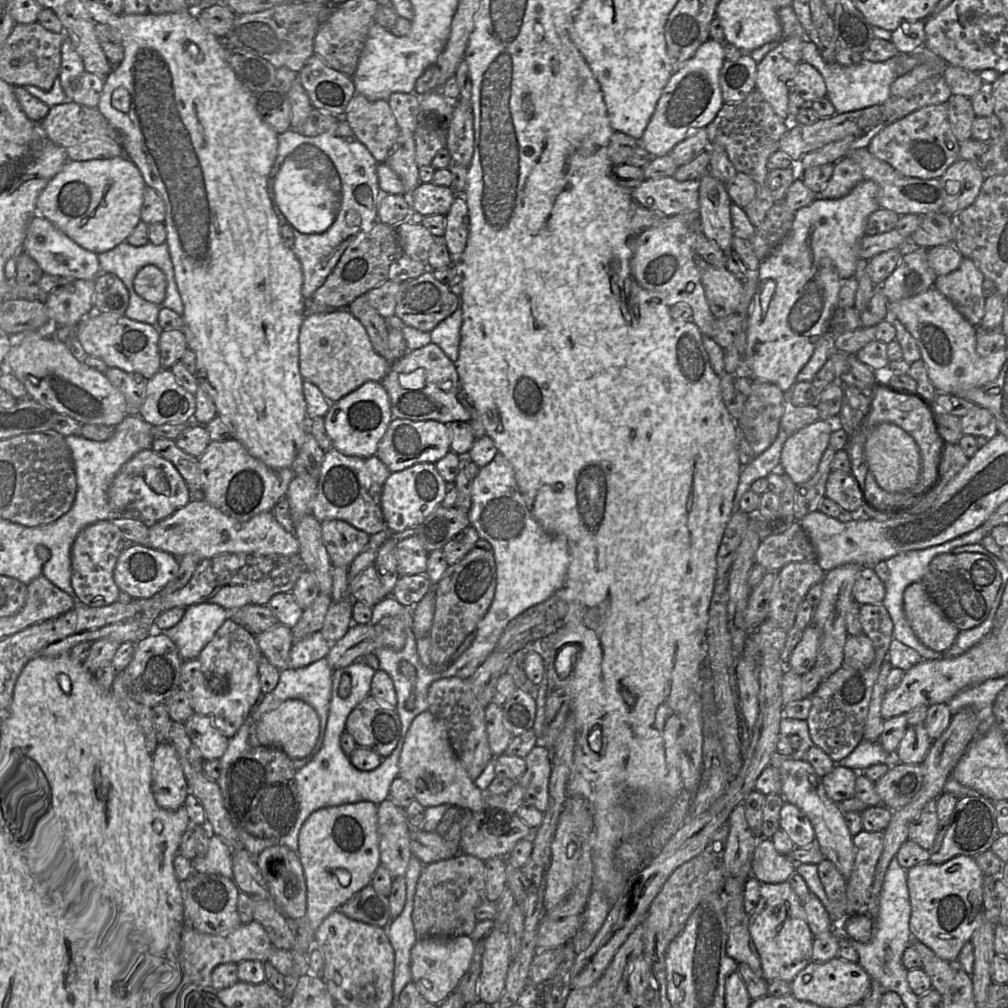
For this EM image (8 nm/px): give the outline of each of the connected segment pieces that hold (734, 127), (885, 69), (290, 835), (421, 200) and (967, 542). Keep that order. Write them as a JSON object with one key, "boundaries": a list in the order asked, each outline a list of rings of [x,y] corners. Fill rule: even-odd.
{"boundaries":[[[[754,89],[742,102],[724,102],[714,120],[706,127],[709,147],[723,147],[736,171],[747,174],[756,184],[754,200],[743,208],[755,228],[763,222],[768,210],[775,204],[768,188],[767,161],[770,155],[779,149],[780,140],[789,125],[790,122],[778,116],[771,105]]],[[[804,39],[802,60],[814,66],[822,75],[826,85],[826,97],[833,104],[836,114],[861,110],[873,105],[882,105],[890,97],[890,86],[898,78],[896,68],[901,58],[898,54],[884,62],[863,60],[856,65],[843,66],[838,62],[826,62],[818,51],[817,46],[810,40]]],[[[356,661],[345,668],[334,670],[332,676],[332,695],[322,747],[309,763],[298,769],[295,773],[299,795],[299,813],[296,822],[292,829],[280,838],[258,838],[235,827],[242,847],[251,856],[256,857],[264,849],[274,845],[282,845],[291,851],[297,852],[300,829],[306,819],[318,809],[361,801],[369,801],[378,805],[389,798],[390,785],[399,776],[398,765],[401,752],[394,752],[389,759],[388,757],[383,758],[385,763],[382,764],[381,761],[374,770],[360,771],[351,764],[349,757],[343,753],[340,746],[340,737],[345,731],[347,717],[360,702],[370,695],[371,683],[375,672],[374,669],[362,661]],[[344,674],[349,675],[351,678],[351,693],[347,698],[341,698],[338,694],[340,681]]],[[[429,182],[419,183],[408,198],[412,212],[426,217],[446,215],[456,196],[458,195],[451,187],[437,186]]],[[[980,526],[969,533],[966,533],[960,537],[952,539],[943,544],[926,548],[923,550],[913,550],[913,551],[903,552],[885,561],[889,569],[889,577],[888,580],[884,583],[886,592],[882,604],[889,613],[893,623],[893,639],[898,640],[899,642],[905,644],[906,646],[909,646],[910,648],[913,648],[915,651],[919,653],[919,655],[923,658],[923,660],[943,659],[944,658],[943,653],[945,652],[936,652],[928,648],[923,643],[921,643],[921,641],[914,634],[912,628],[910,627],[905,617],[903,609],[903,594],[905,589],[912,583],[920,582],[923,580],[927,572],[928,566],[930,565],[934,557],[943,553],[949,553],[953,549],[960,546],[962,548],[962,551],[979,550],[983,554],[989,556],[994,561],[994,558],[996,558],[997,556],[989,552],[980,544],[982,539],[988,534],[989,532],[983,526]]]]}

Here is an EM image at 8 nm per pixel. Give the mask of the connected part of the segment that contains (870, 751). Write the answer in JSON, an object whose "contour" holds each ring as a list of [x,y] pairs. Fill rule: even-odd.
{"contour":[[[862,740],[856,748],[837,765],[853,769],[861,773],[866,768],[875,764],[887,764],[889,766],[896,763],[893,755],[887,753],[877,742]]]}

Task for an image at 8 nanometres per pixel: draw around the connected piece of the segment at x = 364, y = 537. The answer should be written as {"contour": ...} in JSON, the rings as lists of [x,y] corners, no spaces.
{"contour":[[[342,520],[320,522],[323,544],[333,567],[348,568],[368,547],[370,535]]]}

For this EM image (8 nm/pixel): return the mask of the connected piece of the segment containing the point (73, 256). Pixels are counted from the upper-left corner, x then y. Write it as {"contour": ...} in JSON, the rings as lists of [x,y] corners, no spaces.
{"contour":[[[36,214],[29,222],[21,248],[33,258],[44,274],[65,278],[95,280],[101,273],[98,255],[84,249],[43,216]]]}

